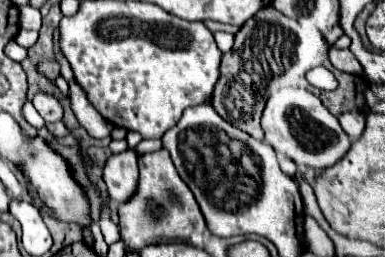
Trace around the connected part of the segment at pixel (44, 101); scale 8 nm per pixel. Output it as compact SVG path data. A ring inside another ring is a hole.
M38 93L38 101L32 101L32 103L46 123L58 123L62 119L62 105L58 99Z

